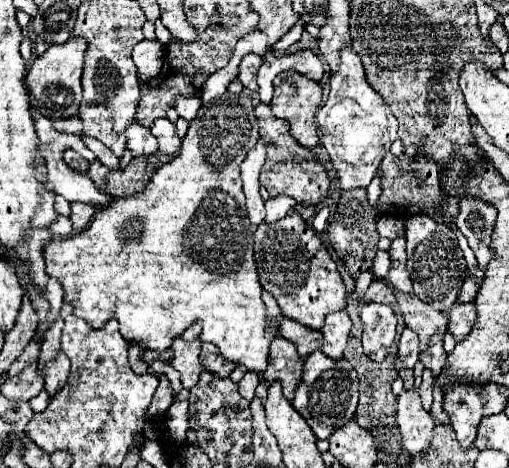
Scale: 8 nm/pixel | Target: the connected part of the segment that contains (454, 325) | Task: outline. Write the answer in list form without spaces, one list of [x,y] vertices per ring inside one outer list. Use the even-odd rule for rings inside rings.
[[[456,301],[448,309],[448,331],[456,341],[462,341],[470,333],[474,321],[476,321],[476,309],[472,303]]]

